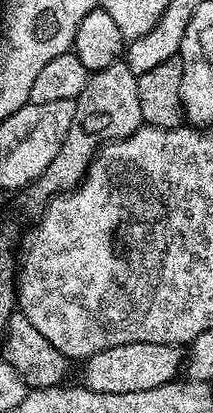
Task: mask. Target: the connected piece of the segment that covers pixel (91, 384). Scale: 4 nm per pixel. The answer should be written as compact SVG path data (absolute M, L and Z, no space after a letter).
M127 343L86 358L84 365L81 381L84 388L101 394L129 394L149 391L176 380L183 367L183 353L178 346L169 344Z

